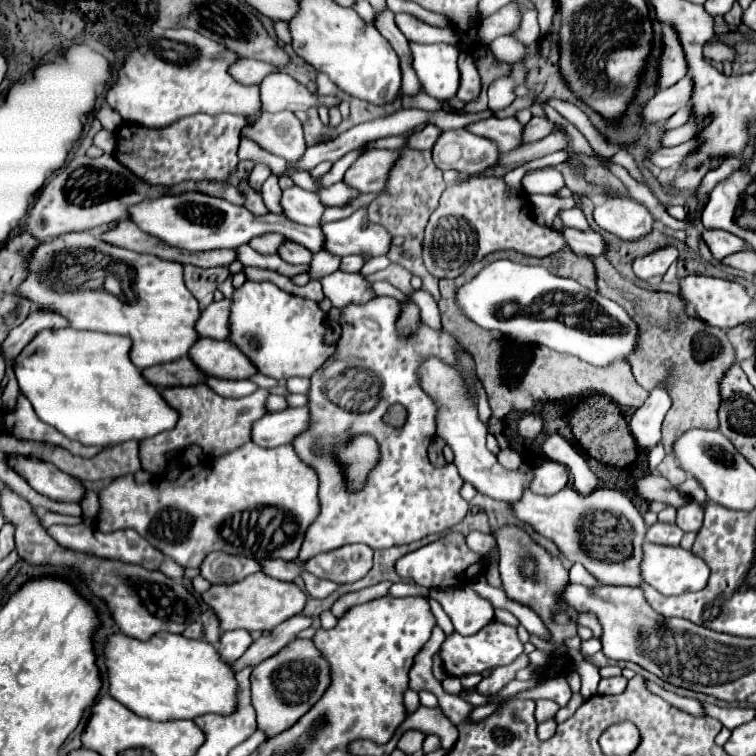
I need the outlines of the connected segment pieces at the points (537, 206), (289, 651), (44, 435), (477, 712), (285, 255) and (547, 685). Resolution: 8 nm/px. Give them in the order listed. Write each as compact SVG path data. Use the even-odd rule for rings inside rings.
M535 194L528 197L531 213L541 226L551 227L555 214L561 209L570 209L576 206L573 197L547 196Z
M296 638L284 650L254 666L250 682L252 706L258 714L258 730L262 730L266 738L272 738L296 724L296 720L300 720L300 716L304 716L312 708L312 704L322 698L330 684L330 678L328 664L316 650L314 642Z
M20 394L16 410L4 414L4 430L8 430L12 436L16 438L24 438L24 440L38 440L38 442L50 442L56 446L62 446L66 450L70 450L76 456L84 456L84 458L92 458L98 448L96 446L84 446L80 442L74 442L70 438L66 438L64 434L60 434L56 428L44 424L32 410L32 404Z
M484 704L484 706L478 706L478 708L474 708L472 712L470 712L470 722L478 722L478 720L484 720L486 716L490 716L494 710L496 710L496 706L498 704Z
M284 240L284 244L280 244L280 258L290 262L290 264L310 264L310 254L308 248L292 242L292 240Z
M556 676L556 678L550 678L546 680L544 684L532 688L532 690L526 690L524 692L526 698L532 698L532 700L538 700L538 698L550 698L554 700L558 706L566 706L570 696L572 696L572 690L566 682L564 676Z

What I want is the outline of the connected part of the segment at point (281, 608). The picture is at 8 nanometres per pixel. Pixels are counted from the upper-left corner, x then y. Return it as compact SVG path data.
M256 572L234 584L212 584L210 590L202 592L202 600L216 612L220 630L226 632L244 628L248 632L264 632L274 630L278 624L298 614L306 604L306 594L292 582L280 582L262 572Z

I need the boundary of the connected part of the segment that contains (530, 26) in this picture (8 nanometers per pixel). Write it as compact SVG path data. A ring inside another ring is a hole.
M526 10L522 14L522 20L520 20L520 28L512 34L520 44L524 46L530 46L536 38L538 38L538 20L536 20L538 12L536 10Z

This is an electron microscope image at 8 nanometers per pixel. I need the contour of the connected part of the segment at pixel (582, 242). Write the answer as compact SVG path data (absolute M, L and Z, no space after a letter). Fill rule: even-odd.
M562 228L560 234L564 236L564 240L568 240L568 246L572 248L572 252L576 252L578 256L602 256L606 250L606 242L600 234L596 234L594 230L576 230L576 228Z

